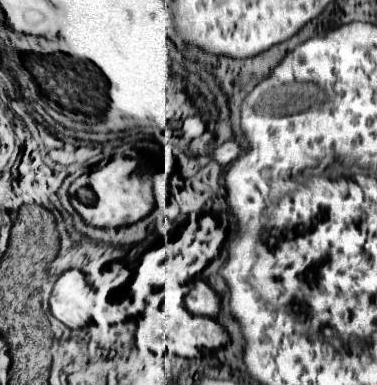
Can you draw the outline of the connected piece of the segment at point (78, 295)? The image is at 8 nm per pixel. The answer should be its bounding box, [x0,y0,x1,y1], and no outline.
[49,270,97,328]

